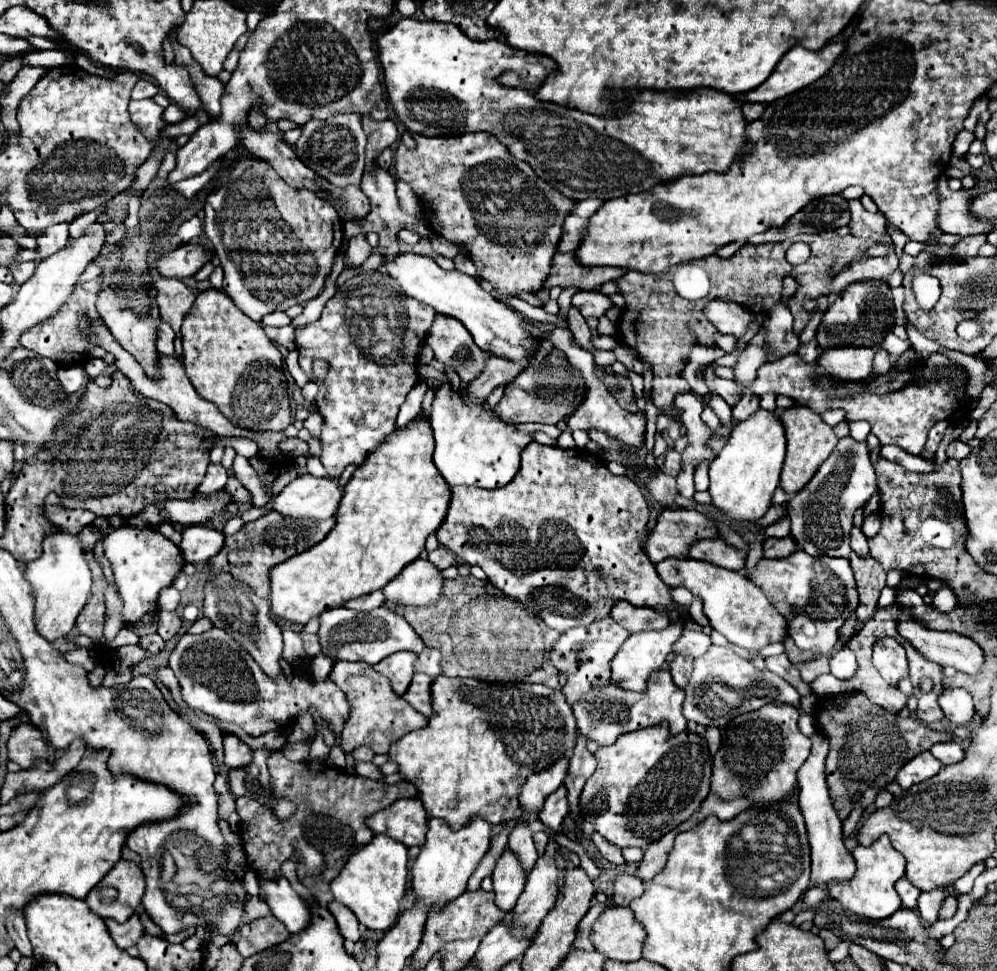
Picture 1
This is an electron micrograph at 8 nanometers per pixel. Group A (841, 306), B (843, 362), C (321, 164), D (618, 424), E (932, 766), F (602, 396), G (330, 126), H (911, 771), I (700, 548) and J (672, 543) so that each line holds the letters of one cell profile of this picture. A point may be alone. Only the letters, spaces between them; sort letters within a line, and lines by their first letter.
A
B
C G
D F
E H
I
J

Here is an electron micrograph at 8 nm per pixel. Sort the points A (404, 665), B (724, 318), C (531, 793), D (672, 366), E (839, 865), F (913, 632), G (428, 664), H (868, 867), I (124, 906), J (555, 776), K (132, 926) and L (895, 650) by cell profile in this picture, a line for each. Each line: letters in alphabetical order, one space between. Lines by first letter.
A
B
C J
D
E
F
G
H
I
K
L

